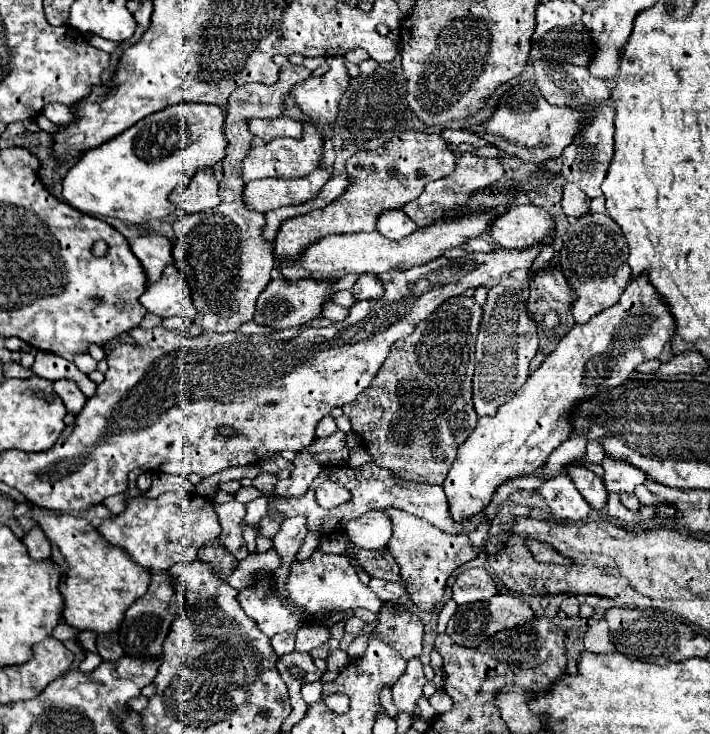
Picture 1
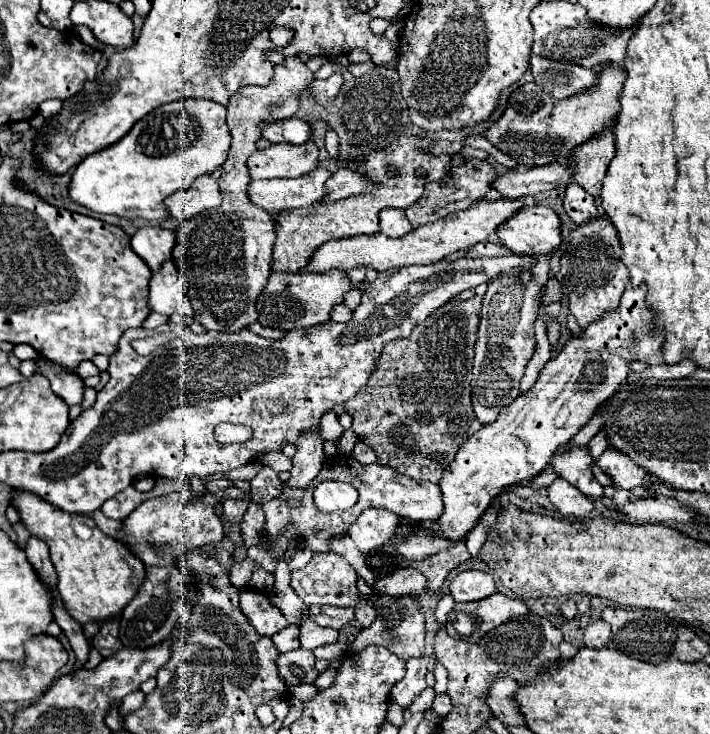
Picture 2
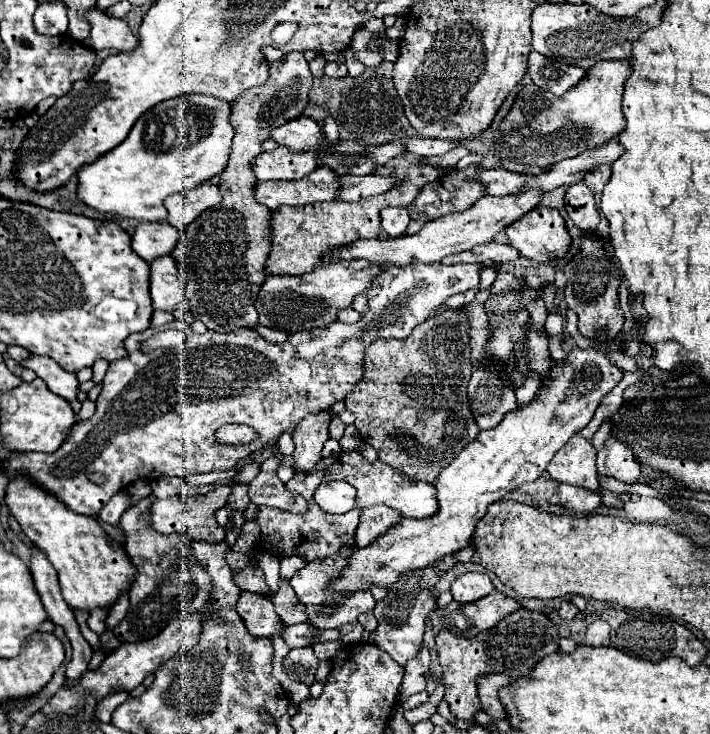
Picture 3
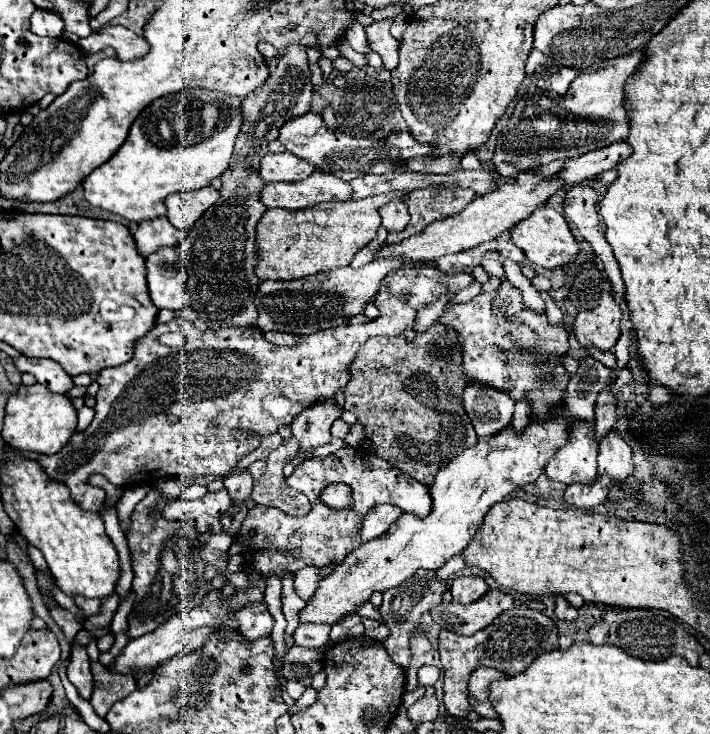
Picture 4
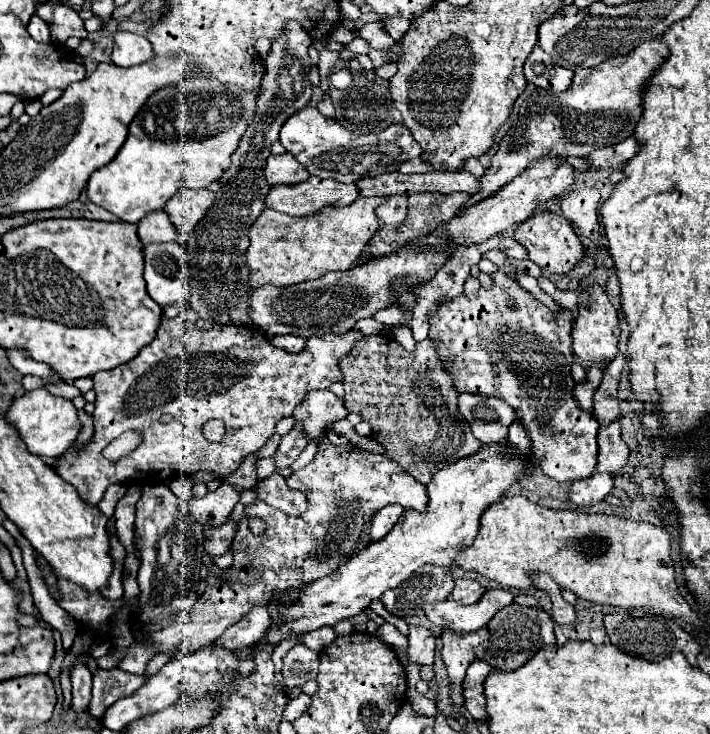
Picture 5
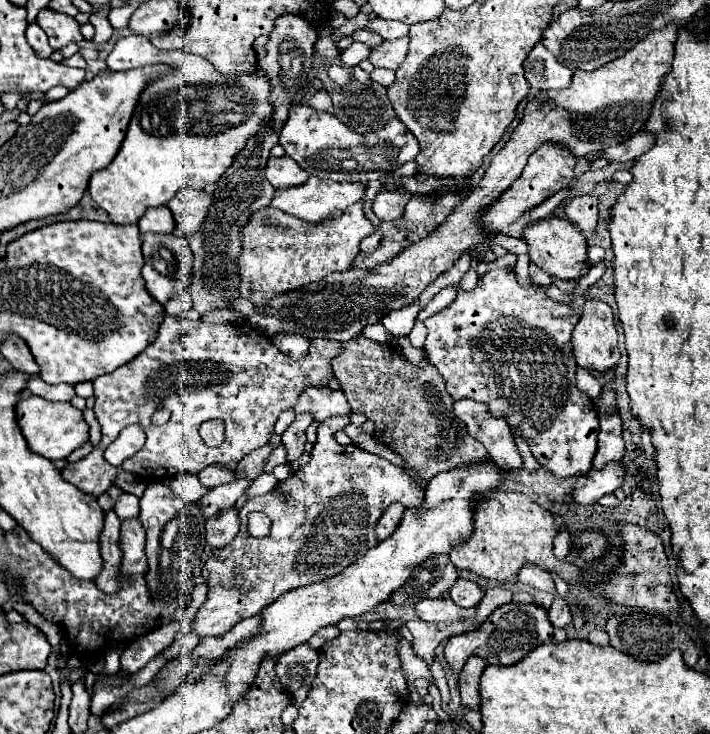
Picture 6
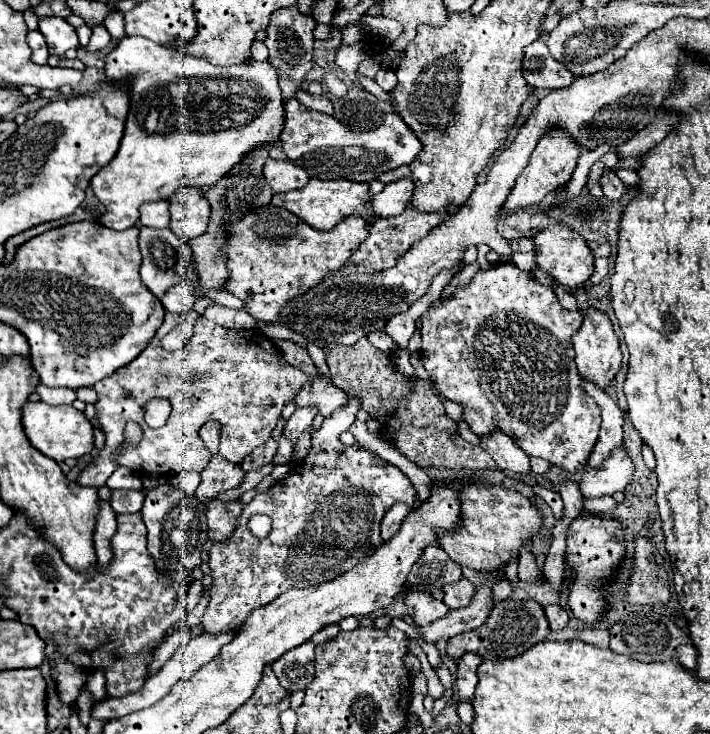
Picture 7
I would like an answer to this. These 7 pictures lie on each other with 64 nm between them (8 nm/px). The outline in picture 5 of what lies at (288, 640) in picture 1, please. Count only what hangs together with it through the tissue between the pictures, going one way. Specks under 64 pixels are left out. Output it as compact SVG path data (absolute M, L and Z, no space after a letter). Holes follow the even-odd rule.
M318 628L316 632L308 632L308 634L302 636L300 640L302 640L304 646L308 646L308 648L312 648L312 650L318 652L318 650L322 650L324 646L328 646L334 638L336 638L334 628Z

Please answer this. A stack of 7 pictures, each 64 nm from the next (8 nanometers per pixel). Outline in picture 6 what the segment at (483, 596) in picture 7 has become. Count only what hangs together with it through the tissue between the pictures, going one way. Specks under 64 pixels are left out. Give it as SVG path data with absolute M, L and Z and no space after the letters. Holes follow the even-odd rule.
M414 618L414 620L408 620L406 626L414 636L414 644L412 644L414 652L422 660L426 660L426 664L432 664L434 650L444 638L476 630L480 624L468 624L468 620L460 620L460 624L428 624Z

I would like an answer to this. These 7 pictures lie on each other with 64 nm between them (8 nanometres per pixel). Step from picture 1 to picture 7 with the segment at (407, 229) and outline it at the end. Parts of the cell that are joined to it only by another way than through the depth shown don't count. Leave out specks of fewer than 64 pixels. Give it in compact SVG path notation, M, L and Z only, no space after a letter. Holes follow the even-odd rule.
M398 178L396 182L386 184L384 190L374 196L372 208L380 218L396 216L404 212L406 206L410 204L412 192L414 192L414 182L410 178Z

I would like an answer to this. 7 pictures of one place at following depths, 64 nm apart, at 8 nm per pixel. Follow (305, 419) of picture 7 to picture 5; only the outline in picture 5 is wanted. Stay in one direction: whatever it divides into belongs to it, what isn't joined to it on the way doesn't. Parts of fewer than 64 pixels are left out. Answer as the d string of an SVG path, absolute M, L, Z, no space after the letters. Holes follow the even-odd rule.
M294 424L294 428L282 436L282 442L276 450L276 468L286 468L290 466L300 452L306 448L308 438L304 436L304 428L300 428L300 424Z

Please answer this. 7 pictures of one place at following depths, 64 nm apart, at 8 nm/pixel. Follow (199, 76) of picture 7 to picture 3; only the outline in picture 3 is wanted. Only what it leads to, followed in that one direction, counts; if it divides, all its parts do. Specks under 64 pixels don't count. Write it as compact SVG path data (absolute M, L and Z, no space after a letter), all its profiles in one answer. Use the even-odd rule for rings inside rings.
M90 10L88 20L92 24L90 36L88 36L88 46L92 50L104 50L104 48L114 48L118 52L130 52L136 50L138 38L130 32L128 24L120 18L112 18L102 10ZM188 94L188 96L178 96L160 102L138 118L128 138L120 146L100 156L94 164L80 168L78 198L98 212L118 214L134 220L162 222L168 218L168 210L164 208L166 196L192 190L200 186L200 182L210 180L212 176L220 174L226 168L232 148L232 138L234 138L234 128L230 124L230 102L204 94Z

